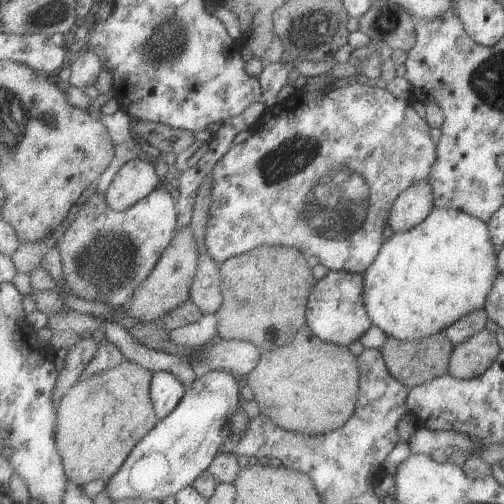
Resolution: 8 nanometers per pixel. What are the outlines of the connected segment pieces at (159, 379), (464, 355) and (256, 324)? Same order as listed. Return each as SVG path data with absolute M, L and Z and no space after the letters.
M154 372L151 394L154 399L155 412L161 419L169 416L181 404L186 392L186 386L173 372Z
M483 329L463 344L454 346L449 373L459 380L479 378L495 364L501 353L495 333Z
M259 246L247 254L229 258L221 265L221 272L224 303L216 313L219 337L252 342L264 353L291 344L296 334L308 326L308 302L318 281L313 276L313 270L307 264L307 258L301 250L287 248L287 246Z

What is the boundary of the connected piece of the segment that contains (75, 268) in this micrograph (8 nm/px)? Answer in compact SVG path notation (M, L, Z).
M168 184L126 211L113 210L106 194L93 193L66 233L53 238L62 252L67 286L75 292L72 297L117 308L129 304L173 242L179 230L178 216L178 203Z

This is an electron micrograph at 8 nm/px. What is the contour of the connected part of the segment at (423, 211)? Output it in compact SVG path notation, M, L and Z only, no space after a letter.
M417 182L405 190L393 205L389 232L407 232L419 226L433 212L434 200L430 182Z

